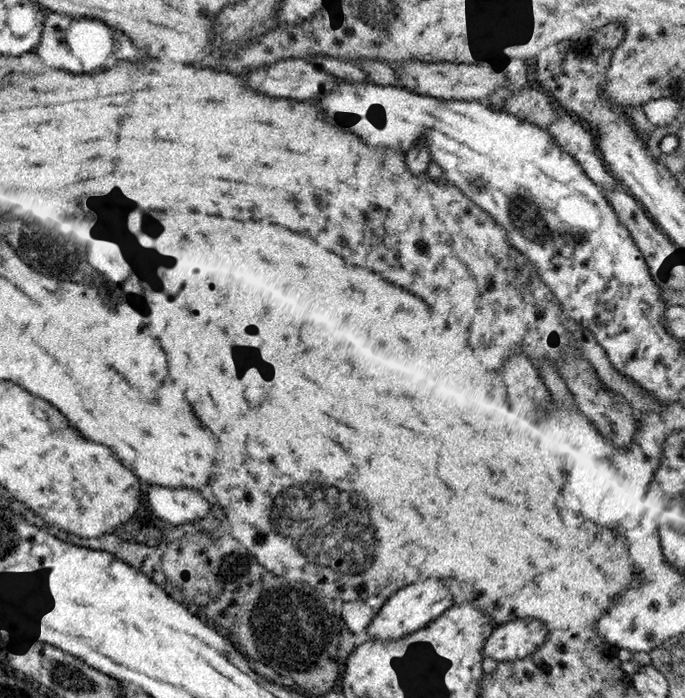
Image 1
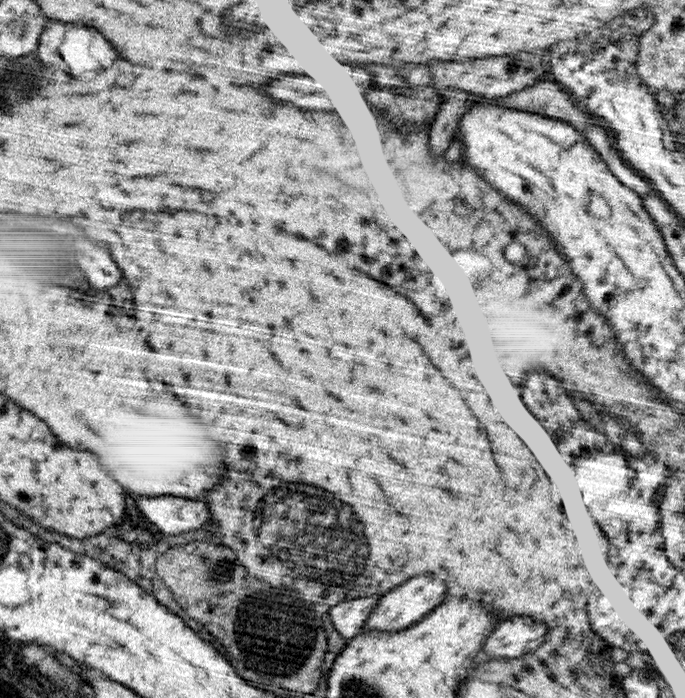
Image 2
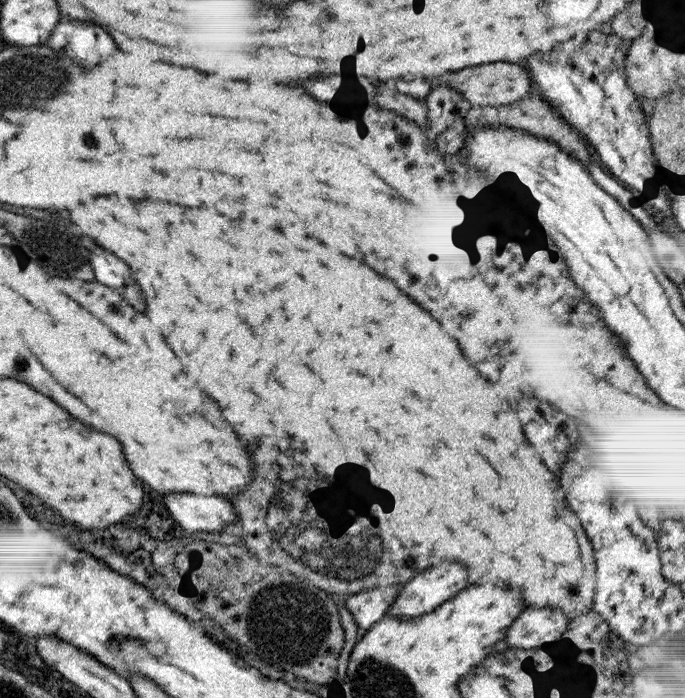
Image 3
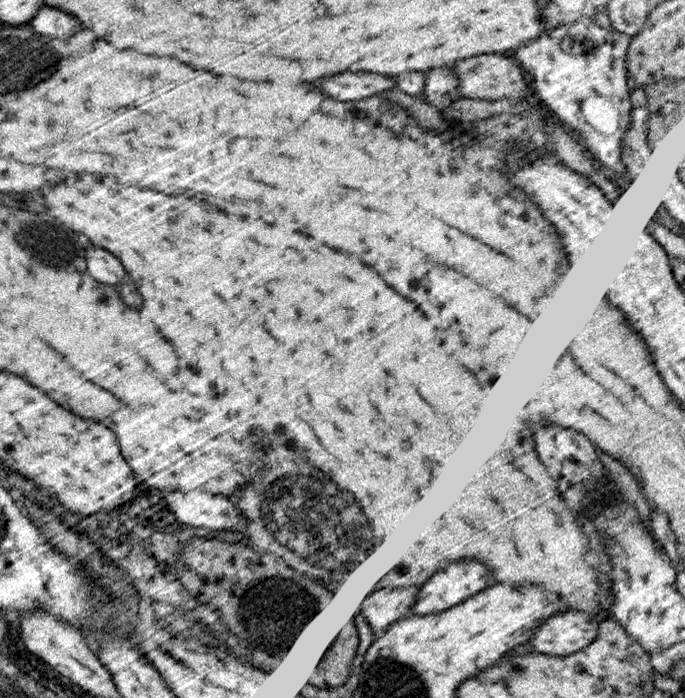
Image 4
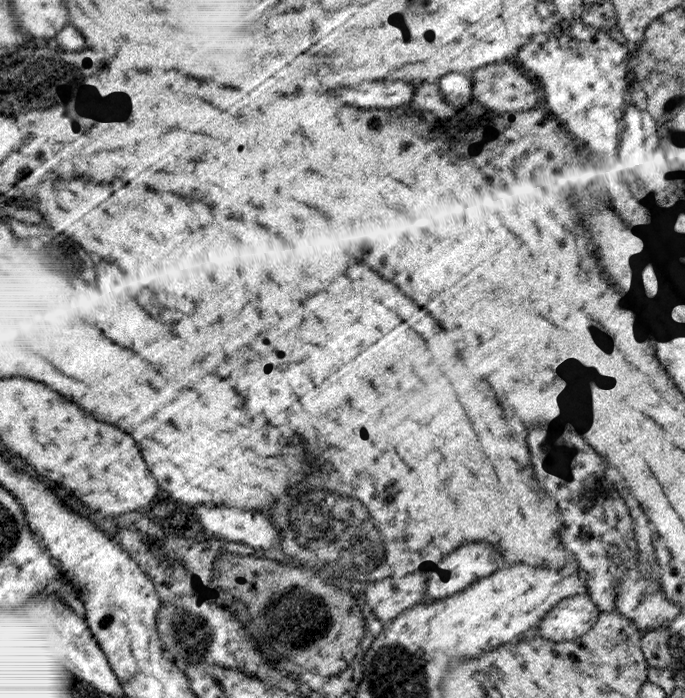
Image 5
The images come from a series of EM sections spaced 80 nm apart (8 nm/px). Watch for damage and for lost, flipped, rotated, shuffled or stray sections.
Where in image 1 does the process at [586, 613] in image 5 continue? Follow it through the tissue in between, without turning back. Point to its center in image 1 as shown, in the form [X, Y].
[516, 640]

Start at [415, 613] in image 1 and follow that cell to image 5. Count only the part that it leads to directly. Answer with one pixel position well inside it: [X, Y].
[470, 562]

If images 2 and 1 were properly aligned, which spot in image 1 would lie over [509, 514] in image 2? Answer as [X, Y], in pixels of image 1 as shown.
[522, 511]

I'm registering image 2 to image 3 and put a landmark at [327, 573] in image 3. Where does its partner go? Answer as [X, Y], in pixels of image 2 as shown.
[315, 580]

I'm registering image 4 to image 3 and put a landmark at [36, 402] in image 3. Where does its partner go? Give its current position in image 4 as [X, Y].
[25, 394]

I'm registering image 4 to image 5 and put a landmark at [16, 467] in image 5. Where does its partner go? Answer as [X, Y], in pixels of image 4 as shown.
[0, 461]

